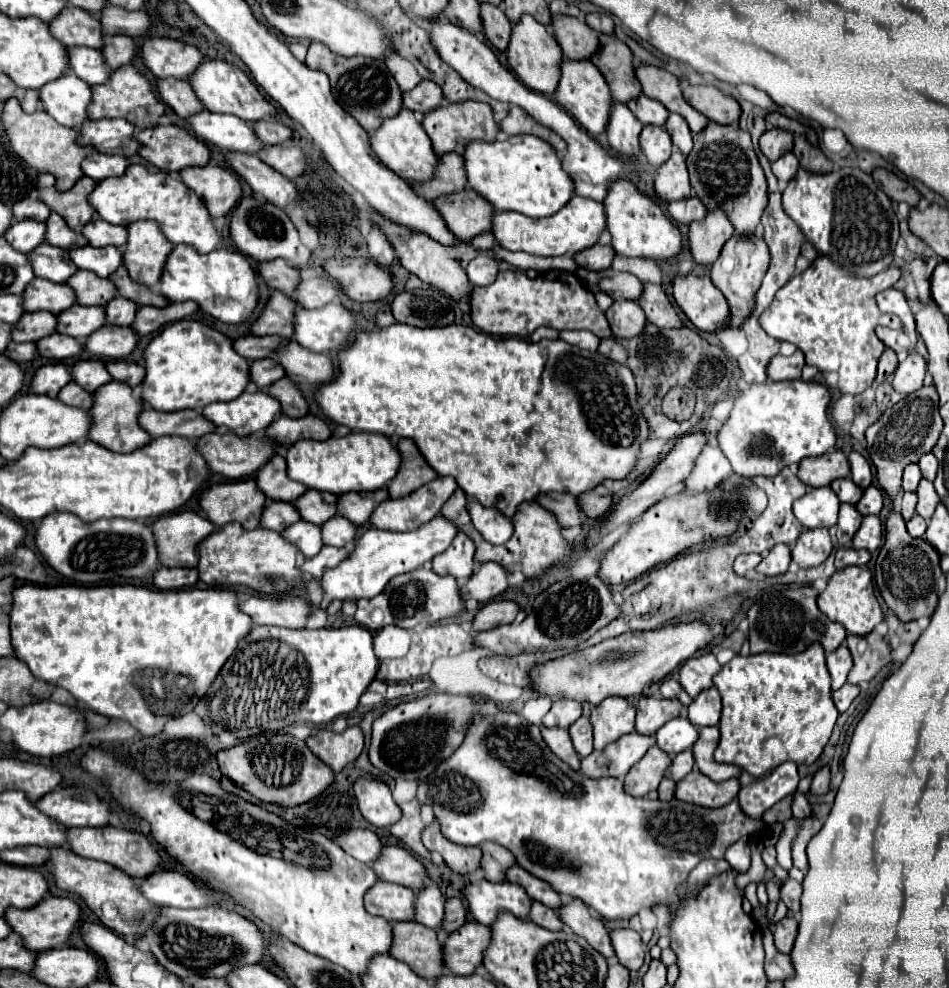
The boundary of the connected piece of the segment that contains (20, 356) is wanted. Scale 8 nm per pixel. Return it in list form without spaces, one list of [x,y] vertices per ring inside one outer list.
[[[11,343],[5,351],[7,357],[15,359],[17,363],[33,361],[37,357],[37,345],[35,343]]]

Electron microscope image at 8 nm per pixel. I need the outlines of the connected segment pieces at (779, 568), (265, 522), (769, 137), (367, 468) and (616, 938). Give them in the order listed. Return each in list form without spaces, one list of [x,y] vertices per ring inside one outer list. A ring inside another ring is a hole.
[[[783,543],[775,545],[769,555],[755,567],[755,571],[761,577],[775,577],[775,575],[783,575],[787,573],[787,567],[791,563],[791,549]]]
[[[271,501],[263,511],[261,527],[283,533],[287,527],[291,527],[291,523],[297,523],[297,521],[301,521],[301,515],[293,503]]]
[[[769,129],[759,137],[759,147],[769,161],[775,161],[793,149],[793,133],[783,129]]]
[[[349,433],[347,437],[331,437],[327,441],[303,439],[287,451],[287,475],[309,489],[343,495],[347,491],[375,491],[387,487],[399,471],[399,449],[389,437],[379,433]]]
[[[617,929],[617,931],[611,931],[609,935],[611,935],[611,943],[617,953],[619,963],[623,967],[627,967],[629,971],[639,971],[639,967],[643,965],[643,959],[645,959],[641,935],[631,929]]]

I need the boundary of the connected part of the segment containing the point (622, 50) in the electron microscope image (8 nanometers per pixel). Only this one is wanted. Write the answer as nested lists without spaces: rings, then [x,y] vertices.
[[[599,35],[599,51],[595,51],[591,63],[603,73],[613,99],[627,103],[641,93],[631,49],[615,35]]]

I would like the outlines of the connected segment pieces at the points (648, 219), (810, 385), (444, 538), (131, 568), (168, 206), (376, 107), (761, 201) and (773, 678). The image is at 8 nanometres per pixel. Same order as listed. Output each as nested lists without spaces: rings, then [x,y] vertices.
[[[617,179],[605,201],[605,213],[607,213],[607,231],[611,233],[613,249],[619,255],[625,257],[641,257],[641,259],[653,259],[653,261],[667,261],[681,253],[681,233],[673,225],[673,221],[663,213],[659,203],[655,203],[649,195],[641,193],[631,181]]]
[[[781,381],[749,385],[739,391],[737,403],[719,431],[719,447],[737,475],[773,477],[783,467],[805,457],[817,457],[833,449],[837,433],[829,419],[831,391],[817,381]]]
[[[443,515],[433,517],[429,523],[409,533],[397,533],[397,531],[387,531],[387,529],[377,529],[377,527],[367,529],[357,539],[353,553],[343,563],[339,563],[335,569],[325,571],[325,575],[321,577],[321,587],[325,591],[321,607],[325,609],[329,601],[333,599],[339,599],[339,601],[355,599],[357,601],[363,597],[369,599],[369,597],[379,595],[391,577],[409,573],[421,567],[425,561],[431,561],[435,555],[447,551],[447,547],[453,543],[457,533],[459,529],[453,523],[447,523]]]
[[[55,511],[41,521],[35,543],[55,571],[85,585],[115,577],[145,577],[153,575],[159,567],[159,551],[151,527],[133,519],[99,519],[87,523],[77,515]]]
[[[129,165],[123,177],[109,177],[97,183],[89,195],[89,203],[99,217],[113,225],[131,225],[141,219],[153,219],[161,225],[165,237],[179,245],[191,245],[199,253],[215,251],[223,243],[223,235],[215,229],[205,203],[185,187],[178,172],[149,171],[145,165]]]
[[[311,43],[305,65],[311,67],[311,69],[319,69],[319,71],[327,73],[327,77],[331,81],[331,91],[335,95],[335,101],[351,117],[355,117],[361,123],[361,127],[367,129],[369,133],[375,127],[379,127],[379,123],[383,119],[395,117],[403,107],[399,85],[395,83],[393,75],[389,73],[389,69],[387,69],[387,65],[383,61],[369,59],[369,57],[343,59],[343,57],[331,53],[323,43]]]
[[[709,121],[707,127],[693,137],[693,141],[695,145],[687,155],[687,169],[695,195],[709,211],[723,209],[731,219],[735,233],[755,233],[767,205],[767,181],[753,151],[749,133],[737,123],[723,127]]]
[[[819,643],[793,655],[735,655],[713,677],[713,683],[723,699],[719,721],[721,739],[715,749],[715,761],[733,763],[755,777],[763,777],[785,761],[797,765],[815,763],[839,717],[831,699],[831,677],[825,667],[825,653]]]

